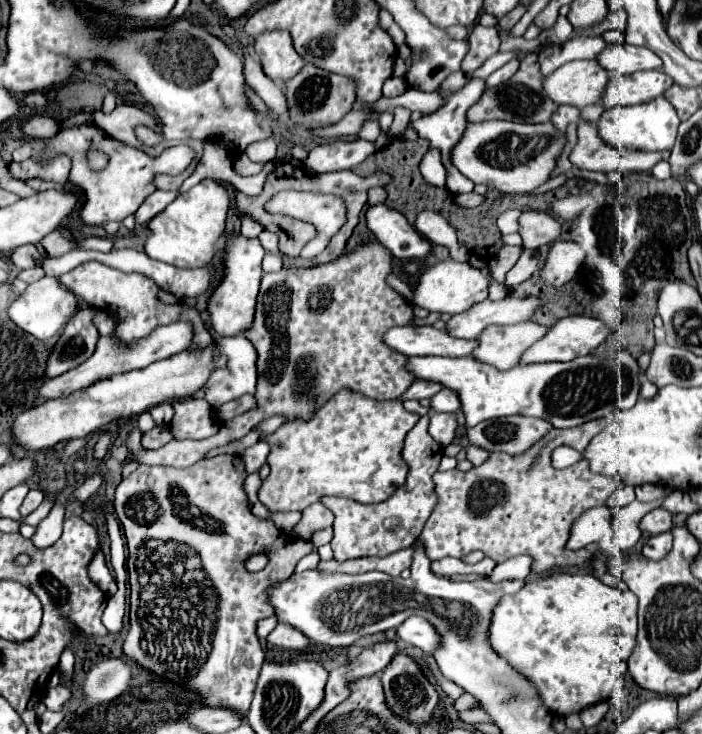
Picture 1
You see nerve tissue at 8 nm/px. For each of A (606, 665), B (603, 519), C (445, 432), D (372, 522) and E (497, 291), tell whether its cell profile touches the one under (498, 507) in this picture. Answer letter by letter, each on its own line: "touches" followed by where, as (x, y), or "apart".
A: touches (546, 574)
B: touches (569, 532)
C: apart
D: touches (433, 507)
E: apart

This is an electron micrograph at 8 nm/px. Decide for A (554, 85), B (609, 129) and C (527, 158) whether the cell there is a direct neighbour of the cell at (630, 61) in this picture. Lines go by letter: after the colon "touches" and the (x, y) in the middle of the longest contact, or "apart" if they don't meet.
A: touches (603, 67)
B: apart
C: apart

